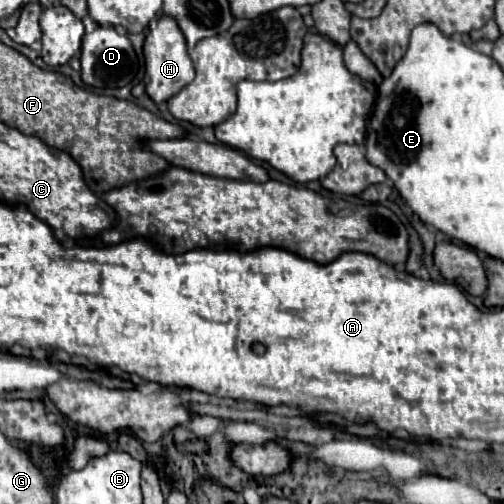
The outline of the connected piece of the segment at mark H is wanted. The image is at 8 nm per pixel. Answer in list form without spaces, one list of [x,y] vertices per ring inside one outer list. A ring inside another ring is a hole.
[[[162,15],[158,19],[156,27],[146,35],[144,63],[146,63],[146,75],[144,75],[146,93],[150,95],[150,99],[154,103],[168,101],[170,97],[174,97],[174,93],[178,93],[184,85],[188,85],[194,79],[194,65],[192,65],[190,55],[186,51],[184,35],[172,17]]]

